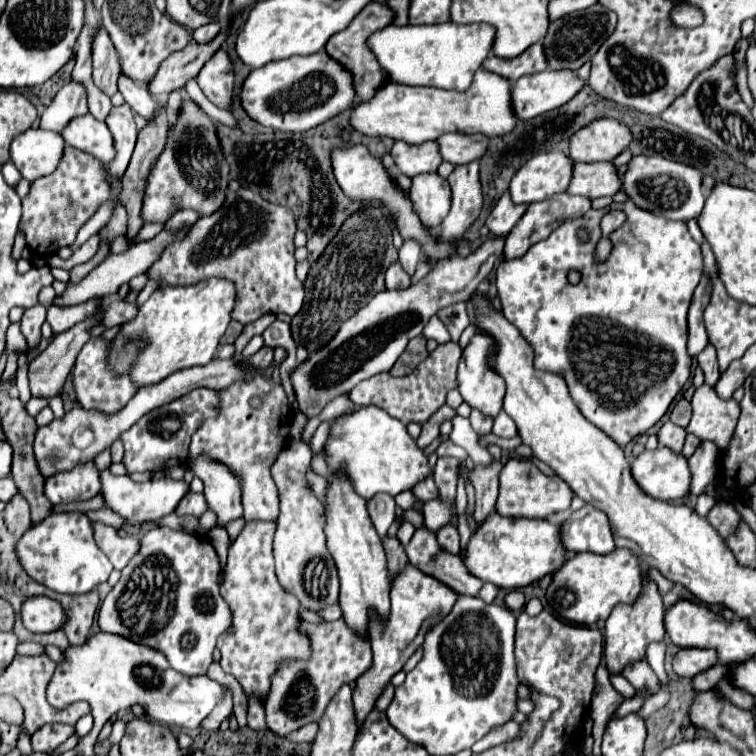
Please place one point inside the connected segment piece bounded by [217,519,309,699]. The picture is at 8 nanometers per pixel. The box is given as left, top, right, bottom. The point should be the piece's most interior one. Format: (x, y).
(265, 625)

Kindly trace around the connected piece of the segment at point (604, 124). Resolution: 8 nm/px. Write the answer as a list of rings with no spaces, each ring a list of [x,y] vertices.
[[[603,117],[571,137],[571,157],[579,163],[613,161],[631,143],[631,129],[619,119]]]

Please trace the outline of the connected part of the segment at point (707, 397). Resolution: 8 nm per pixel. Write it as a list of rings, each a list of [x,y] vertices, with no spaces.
[[[699,387],[693,395],[693,417],[687,433],[699,439],[711,439],[725,451],[731,443],[731,433],[735,433],[735,423],[739,419],[739,403],[735,399],[719,399],[713,387]]]

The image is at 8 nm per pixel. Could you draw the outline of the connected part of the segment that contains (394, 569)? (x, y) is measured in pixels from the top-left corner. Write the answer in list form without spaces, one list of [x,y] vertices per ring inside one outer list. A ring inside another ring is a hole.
[[[389,535],[383,537],[383,547],[385,547],[385,553],[387,553],[387,569],[389,569],[389,575],[395,577],[407,565],[405,547],[399,543],[397,537],[389,537]]]

